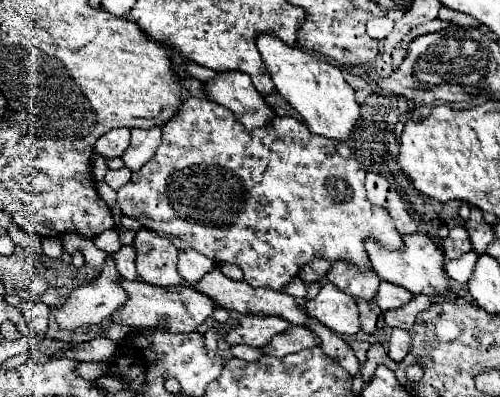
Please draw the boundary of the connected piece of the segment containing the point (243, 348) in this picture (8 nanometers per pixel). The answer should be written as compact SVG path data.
M233 345L231 353L235 357L239 357L239 359L245 359L245 361L255 361L255 359L263 357L263 349L259 349L259 347L247 347L247 345Z

